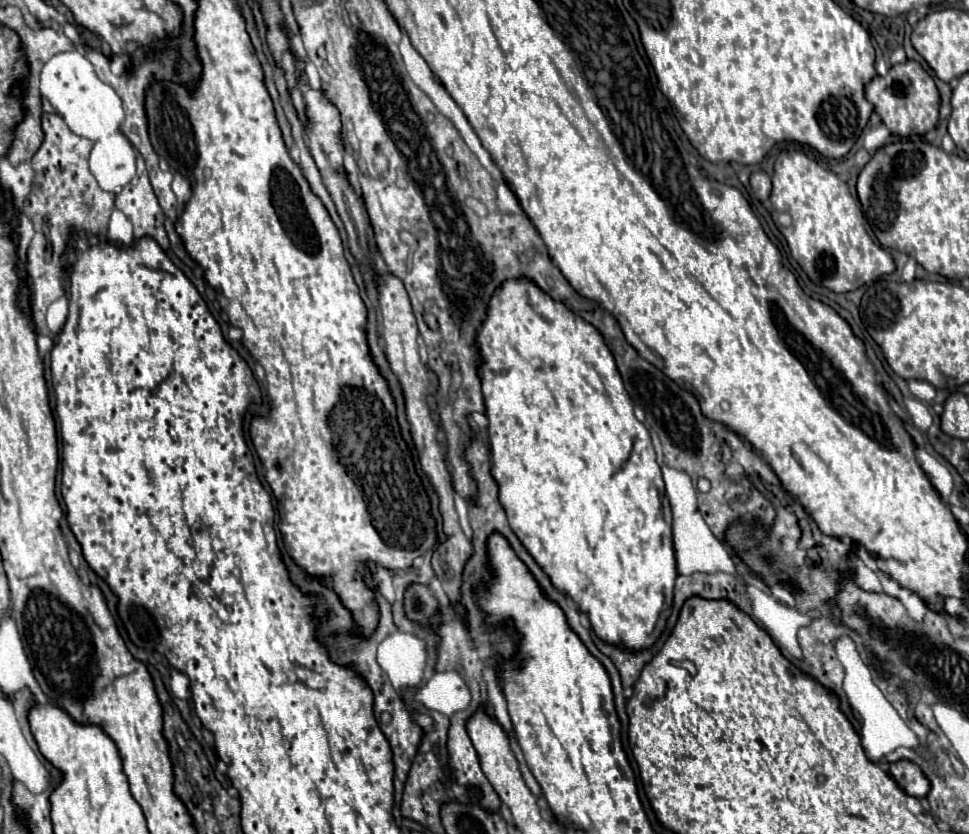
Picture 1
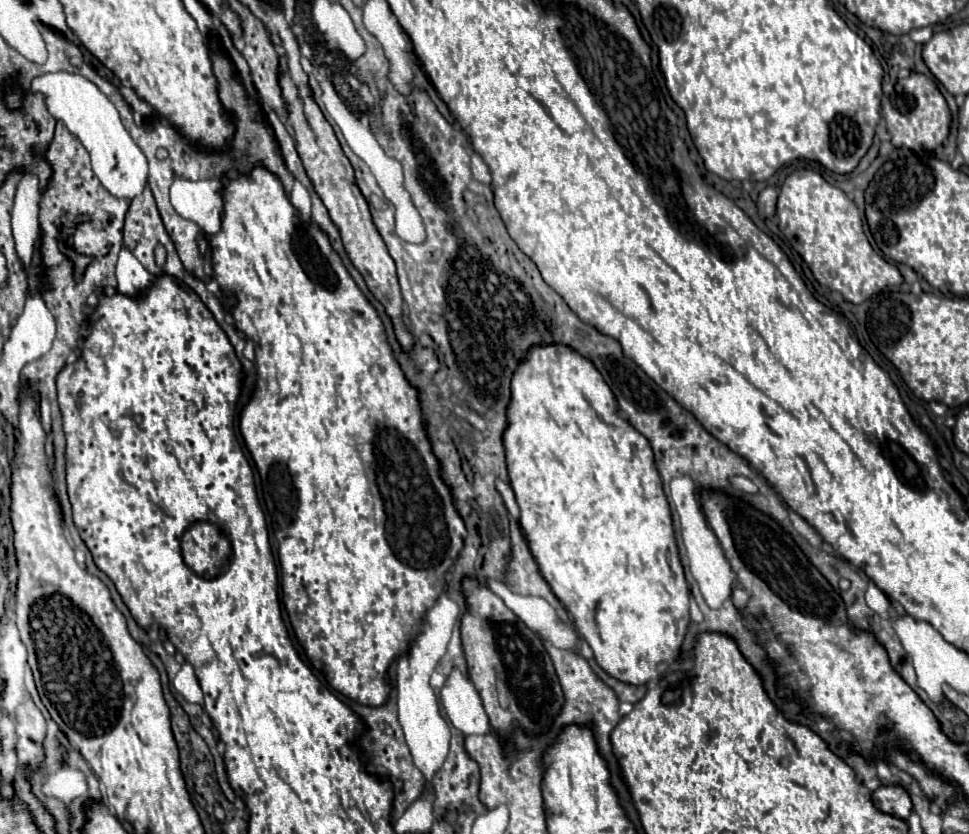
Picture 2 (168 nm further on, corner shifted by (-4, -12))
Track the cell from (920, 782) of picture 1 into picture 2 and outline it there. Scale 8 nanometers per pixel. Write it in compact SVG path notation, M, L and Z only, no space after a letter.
M880 786L874 794L872 794L874 804L886 812L886 814L894 814L898 818L908 818L914 810L910 794L906 792L904 786Z

